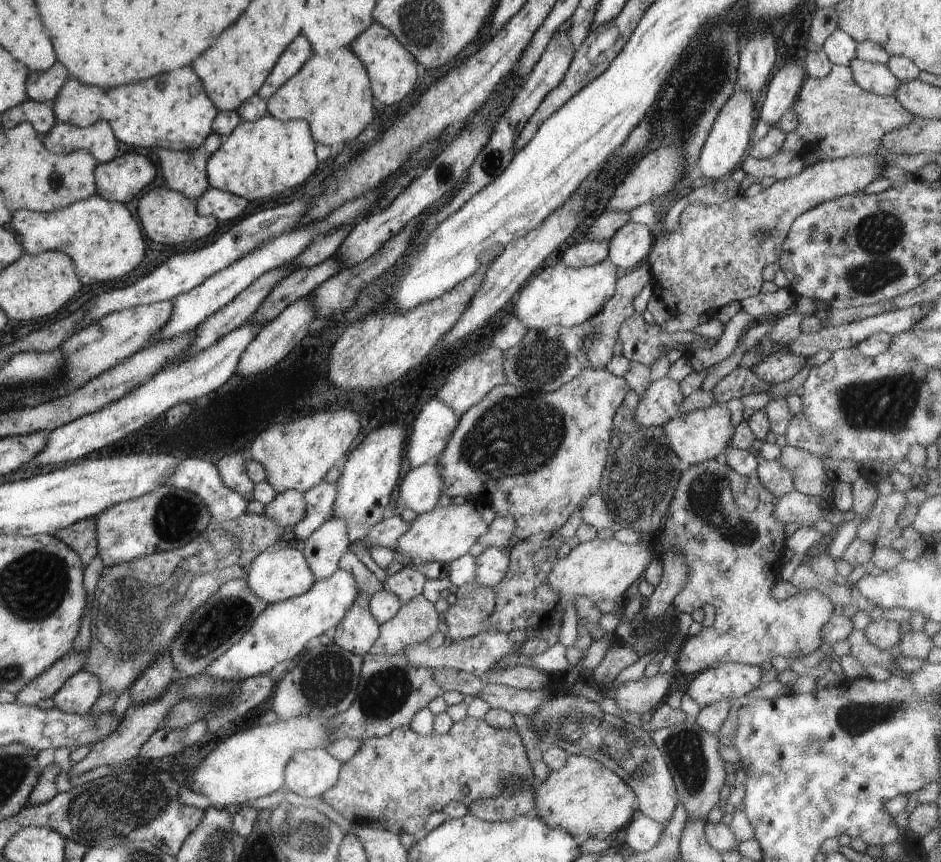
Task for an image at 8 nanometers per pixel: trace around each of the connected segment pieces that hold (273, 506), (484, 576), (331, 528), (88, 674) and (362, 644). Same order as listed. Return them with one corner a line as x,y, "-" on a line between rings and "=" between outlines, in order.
287,490
277,493
272,502
265,504
262,515
278,526
294,526
305,515
306,507
302,493
=
486,547
475,558
477,565
475,581
484,586
495,585
506,574
509,554
496,547
=
328,519
301,543
300,551
304,553
306,562
310,567
310,572
316,581
328,578
339,569
340,557
346,552
347,544
347,523
342,519
=
82,669
71,676
53,696
56,708
84,714
94,709
103,694
101,680
96,673
=
361,592
343,620
336,625
334,642
352,654
364,656
379,635
380,624
370,612
369,600
370,595

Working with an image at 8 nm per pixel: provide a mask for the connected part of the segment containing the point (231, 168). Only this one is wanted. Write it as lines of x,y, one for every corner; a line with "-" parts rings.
267,114
255,121
240,121
234,130
223,138
224,146
216,149
212,156
212,162
208,163
208,178
212,178
212,187
215,189
244,197
246,200
264,200
274,194
282,194
286,190
292,190
300,186
318,166
316,154
314,154
314,140
312,140
310,123
302,119
281,121

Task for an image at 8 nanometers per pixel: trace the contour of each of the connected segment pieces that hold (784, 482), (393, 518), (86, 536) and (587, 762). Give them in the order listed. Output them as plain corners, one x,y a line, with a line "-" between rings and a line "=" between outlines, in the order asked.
760,458
756,475
763,485
778,498
795,490
793,474
782,466
780,459
764,460
=
392,514
373,527
371,532
363,538
363,545
368,552
371,551
371,546
379,546
393,550
399,556
397,542
408,529
409,523
404,522
398,514
=
95,517
85,518
60,529
54,534
54,538
76,551
80,558
83,558
84,566
88,566
98,554
=
569,755
563,767
550,771
546,780
537,781
534,788
533,805
536,807
537,817
548,826
561,828
577,839
592,836
612,838
626,822
630,822
638,813
638,799
627,782
604,767
601,762
582,755

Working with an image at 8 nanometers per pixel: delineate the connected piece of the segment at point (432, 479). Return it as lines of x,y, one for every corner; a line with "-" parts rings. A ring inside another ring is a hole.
434,462
409,469
400,486
397,486
399,504
414,510
418,515
430,512
439,505
442,485
443,478

